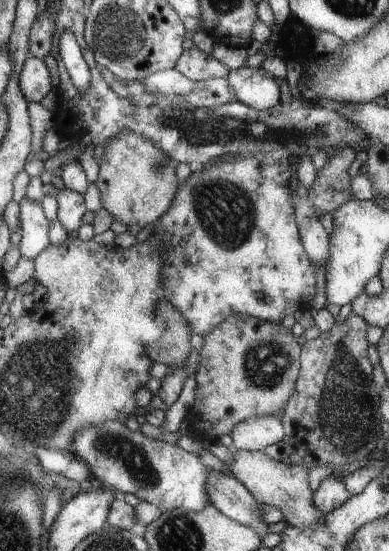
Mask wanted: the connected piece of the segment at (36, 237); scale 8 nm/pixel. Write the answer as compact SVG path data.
M24 197L20 205L20 227L22 230L20 247L22 257L36 259L49 241L49 221L42 211L40 201Z

